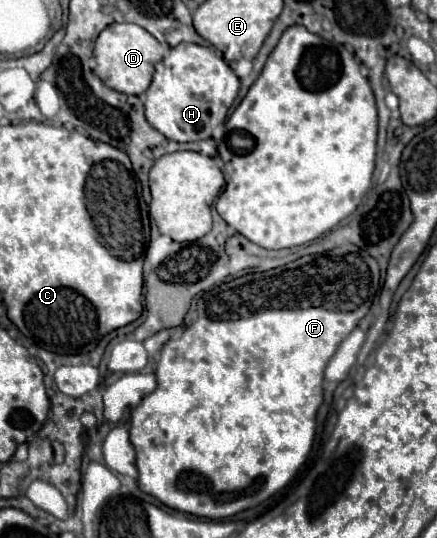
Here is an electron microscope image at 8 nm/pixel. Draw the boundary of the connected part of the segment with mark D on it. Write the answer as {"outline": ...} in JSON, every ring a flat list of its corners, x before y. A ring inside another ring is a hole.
{"outline":[[110,24,104,28,94,46,94,72,100,80,116,92,140,96,148,90,154,74,154,66,164,58,164,46,138,24]]}

